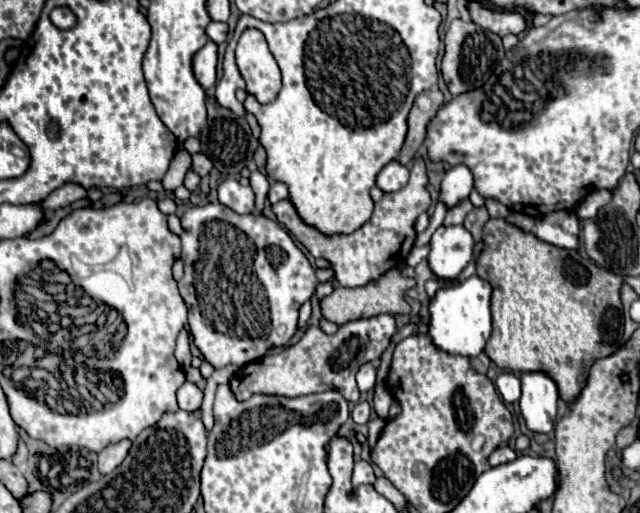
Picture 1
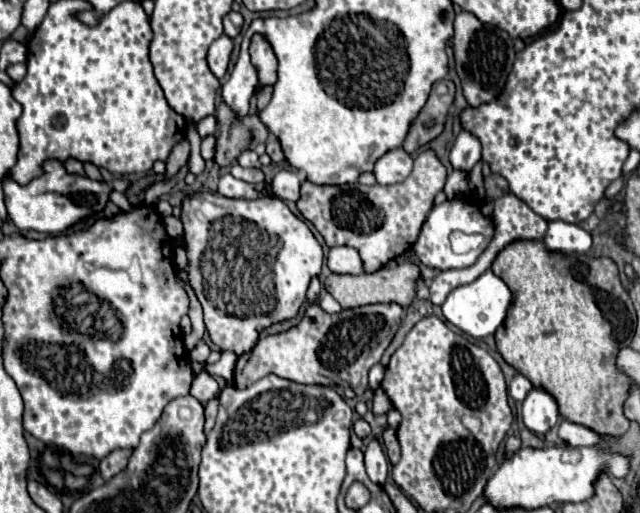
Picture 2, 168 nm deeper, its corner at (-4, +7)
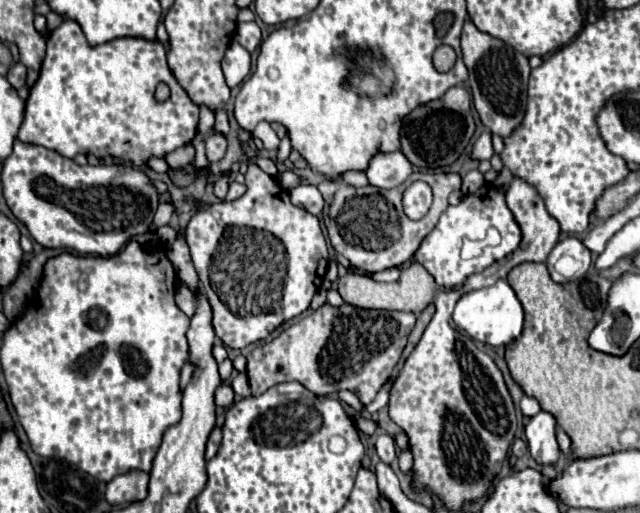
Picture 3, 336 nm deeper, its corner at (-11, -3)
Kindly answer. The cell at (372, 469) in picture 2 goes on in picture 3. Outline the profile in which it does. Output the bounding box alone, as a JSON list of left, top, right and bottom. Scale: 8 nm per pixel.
[376,434,396,464]

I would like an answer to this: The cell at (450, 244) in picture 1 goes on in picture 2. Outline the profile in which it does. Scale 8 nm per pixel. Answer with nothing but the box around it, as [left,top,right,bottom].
[413,198,493,270]

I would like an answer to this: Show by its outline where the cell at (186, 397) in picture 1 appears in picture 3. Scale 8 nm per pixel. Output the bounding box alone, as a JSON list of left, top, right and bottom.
[216,384,234,406]

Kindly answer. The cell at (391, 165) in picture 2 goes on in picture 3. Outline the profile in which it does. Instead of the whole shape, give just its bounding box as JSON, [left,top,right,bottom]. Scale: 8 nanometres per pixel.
[364,150,412,188]

